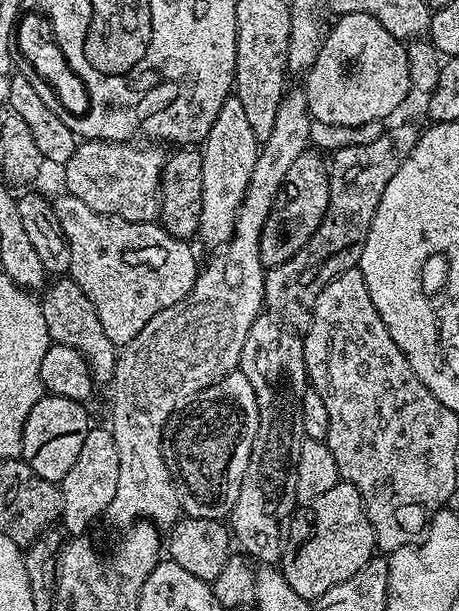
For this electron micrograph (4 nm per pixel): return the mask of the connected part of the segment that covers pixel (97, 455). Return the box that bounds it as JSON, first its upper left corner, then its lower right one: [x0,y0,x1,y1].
[58,426,118,537]

